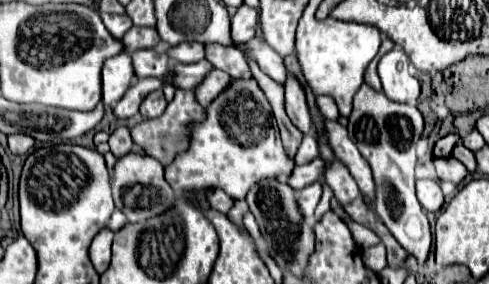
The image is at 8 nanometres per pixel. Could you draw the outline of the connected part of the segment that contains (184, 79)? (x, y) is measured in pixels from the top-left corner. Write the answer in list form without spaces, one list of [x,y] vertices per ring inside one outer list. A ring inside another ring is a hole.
[[[206,59],[200,61],[200,63],[192,63],[192,65],[176,63],[172,71],[174,71],[176,87],[180,87],[180,89],[196,89],[204,81],[204,75],[208,75],[208,71],[212,71],[212,63],[208,63]]]

